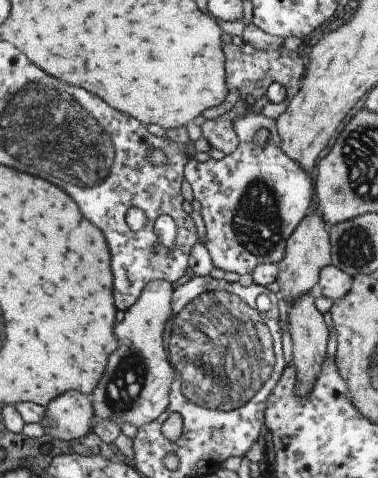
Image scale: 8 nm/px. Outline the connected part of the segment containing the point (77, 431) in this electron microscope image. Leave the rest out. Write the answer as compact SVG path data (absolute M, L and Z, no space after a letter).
M67 391L47 402L43 407L43 418L38 423L51 438L77 440L92 430L94 421L90 396Z

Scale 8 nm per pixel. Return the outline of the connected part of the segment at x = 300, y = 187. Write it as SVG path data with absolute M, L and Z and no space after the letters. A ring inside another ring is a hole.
M247 109L247 112L235 118L230 126L237 136L237 147L232 153L220 160L209 159L205 162L190 158L185 163L183 172L184 179L191 186L193 198L200 204L200 215L205 227L203 245L211 258L212 266L241 276L241 274L251 274L257 264L273 264L283 258L285 240L295 230L297 224L307 214L305 210L315 200L309 176L279 150L279 136L274 120L263 114L253 114L251 109ZM257 130L267 130L269 134L267 146L257 146L253 142Z

